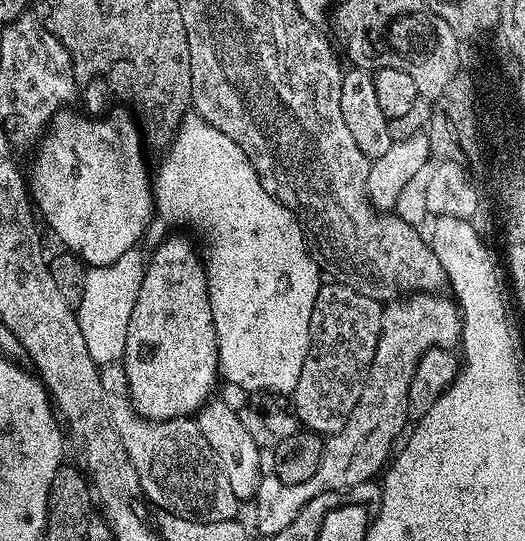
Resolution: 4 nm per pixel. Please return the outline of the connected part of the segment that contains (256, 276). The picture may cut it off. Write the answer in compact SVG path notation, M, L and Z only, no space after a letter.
M188 113L183 116L183 119L179 122L179 130L176 131L174 139L169 144L169 150L167 157L164 159L163 164L159 167L159 175L154 176L153 179L153 194L155 197L155 214L152 218L151 224L147 226L147 234L145 236L146 242L151 242L151 245L158 245L163 242L165 236L178 223L184 223L187 227L192 227L195 231L200 231L201 234L207 235L207 255L205 251L205 266L207 269L207 292L209 293L209 301L211 302L211 312L215 318L215 332L217 333L217 345L219 346L219 374L224 380L228 379L235 387L244 387L247 391L287 391L287 393L294 392L295 386L297 385L297 377L301 377L301 369L305 365L305 357L307 351L311 348L311 334L309 333L309 325L311 324L311 318L313 317L313 305L317 301L317 293L321 286L321 272L315 260L312 259L310 250L307 245L307 236L303 234L303 227L299 224L299 220L296 219L295 214L289 210L285 205L281 205L281 201L277 201L271 194L266 191L261 185L261 181L257 177L257 173L253 169L253 165L249 161L249 157L245 157L245 153L241 153L241 145L237 145L237 141L233 141L230 137L225 137L225 133L221 133L221 129L217 129L213 125L209 125L209 121L205 121L200 115L194 113Z

